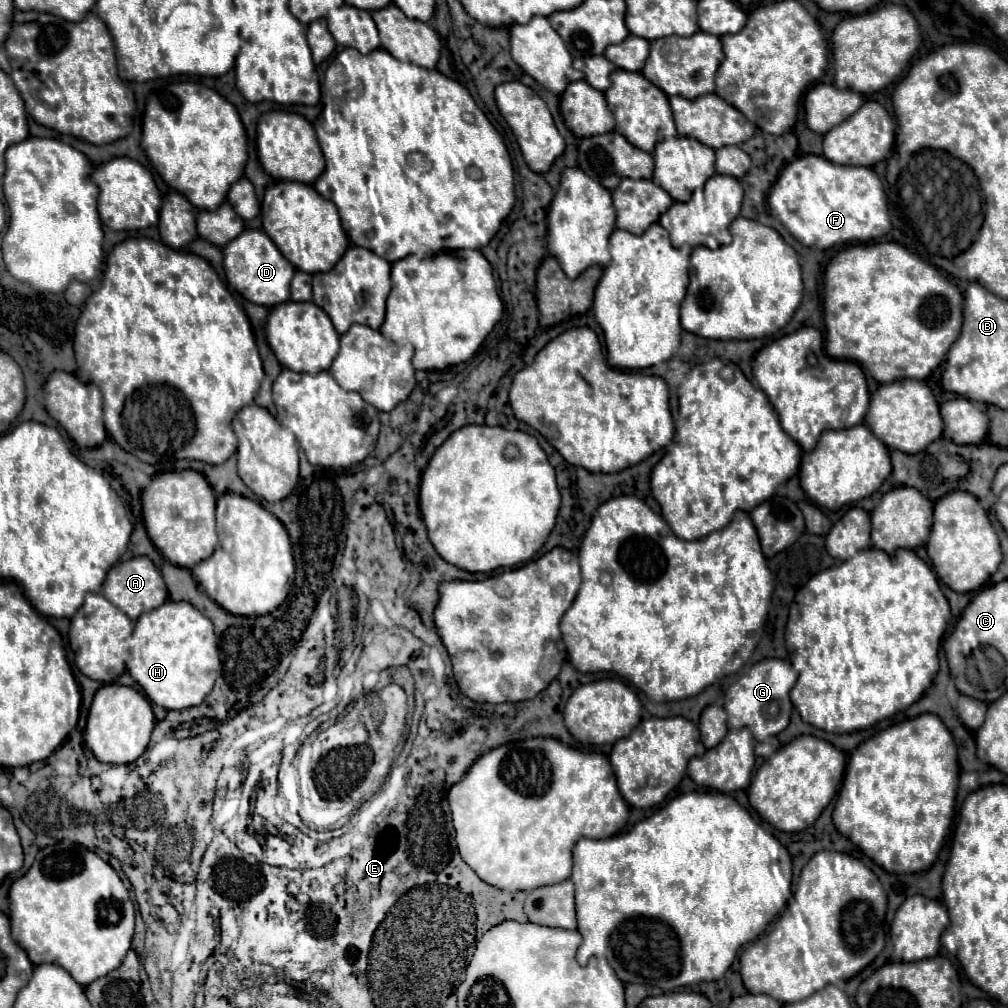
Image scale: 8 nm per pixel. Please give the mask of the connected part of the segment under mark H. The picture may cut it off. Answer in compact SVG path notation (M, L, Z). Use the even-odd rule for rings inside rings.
M166 601L158 609L142 613L134 623L134 633L128 643L128 673L144 689L150 701L166 711L182 711L200 705L212 691L222 667L212 621L188 603Z

